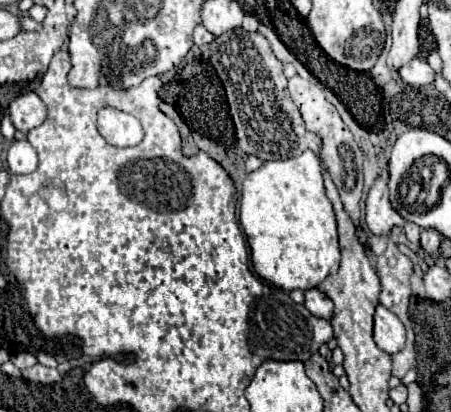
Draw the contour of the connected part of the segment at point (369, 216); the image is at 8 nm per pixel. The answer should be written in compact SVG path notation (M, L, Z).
M384 172L368 192L366 198L366 228L376 236L388 236L392 226L404 226L406 220L390 206L388 200L388 172Z

